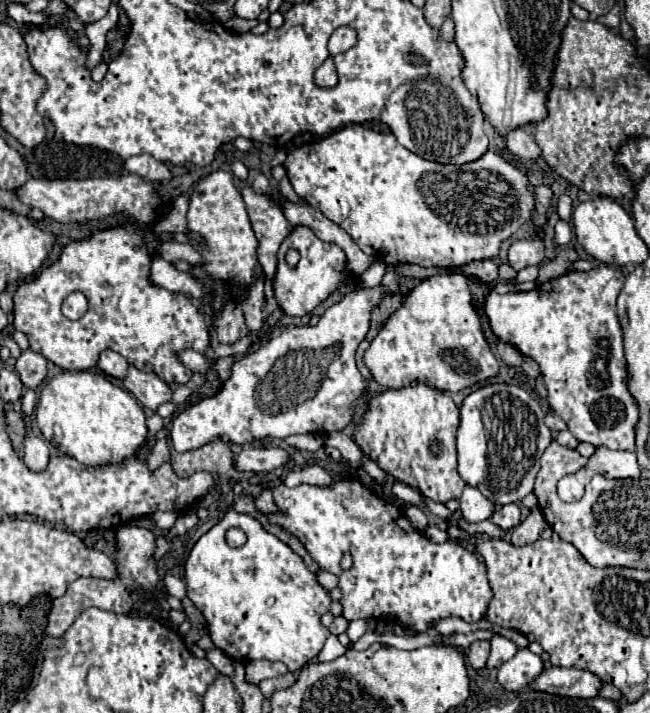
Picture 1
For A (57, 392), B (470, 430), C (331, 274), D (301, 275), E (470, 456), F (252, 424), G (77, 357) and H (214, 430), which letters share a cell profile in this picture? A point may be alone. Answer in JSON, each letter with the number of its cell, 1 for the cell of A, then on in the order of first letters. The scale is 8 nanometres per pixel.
{"A":1,"B":2,"C":3,"D":3,"E":2,"F":4,"G":5,"H":4}

